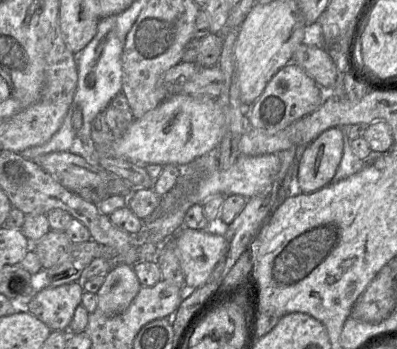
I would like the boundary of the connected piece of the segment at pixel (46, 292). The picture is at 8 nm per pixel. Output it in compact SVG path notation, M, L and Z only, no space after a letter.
M80 282L43 287L27 301L25 309L52 331L66 331L83 293Z

